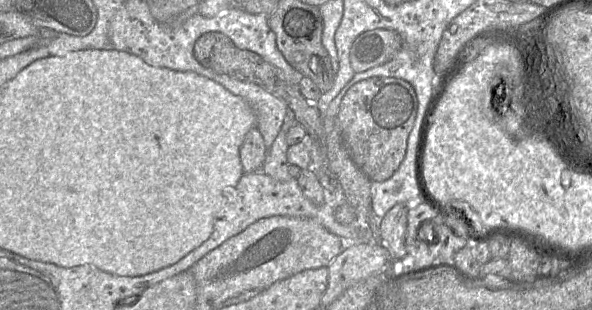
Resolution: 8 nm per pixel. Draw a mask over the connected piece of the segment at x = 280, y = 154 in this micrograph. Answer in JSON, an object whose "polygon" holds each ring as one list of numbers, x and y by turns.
{"polygon":[[289,108,284,119,282,128,273,144,267,149,262,171,278,181,289,181,293,177,289,173,289,162,287,160,288,143,286,134,296,121,294,112]]}

